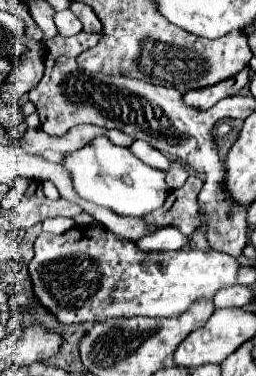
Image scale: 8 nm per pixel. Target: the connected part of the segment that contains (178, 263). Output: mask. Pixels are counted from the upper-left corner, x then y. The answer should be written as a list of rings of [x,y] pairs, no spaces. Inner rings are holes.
[[[98,224],[74,226],[64,234],[42,232],[34,240],[34,258],[28,264],[36,300],[66,326],[124,316],[178,316],[198,298],[212,298],[218,288],[232,286],[236,282],[236,272],[238,262],[228,254],[214,250],[142,252],[134,242],[120,238]]]

